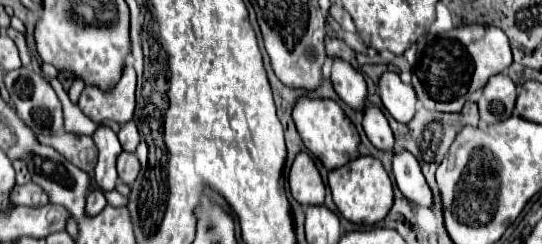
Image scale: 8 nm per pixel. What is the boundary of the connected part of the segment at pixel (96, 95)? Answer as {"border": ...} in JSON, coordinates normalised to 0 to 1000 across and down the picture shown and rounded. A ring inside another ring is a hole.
{"border":[[[244,230],[232,238],[227,311],[205,377],[186,385],[186,369],[179,377],[179,361],[157,361],[146,402],[146,443],[172,500],[186,500],[197,484],[197,492],[231,508],[231,500],[245,492],[249,287],[245,287]]]}

